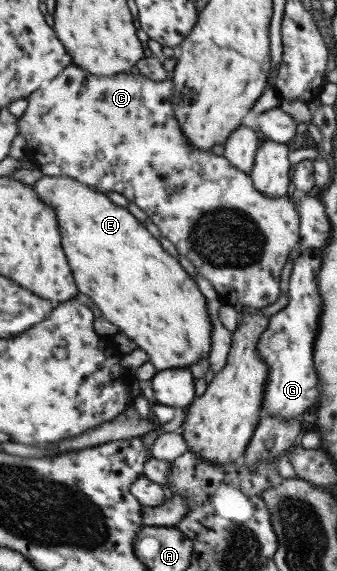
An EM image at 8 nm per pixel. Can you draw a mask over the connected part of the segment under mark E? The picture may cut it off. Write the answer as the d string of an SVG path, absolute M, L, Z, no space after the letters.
M43 176L43 179L38 180L34 185L35 190L39 193L47 204L50 204L58 212L58 221L61 232L63 234L63 248L71 260L71 268L75 268L75 278L79 284L79 290L83 294L89 294L90 304L93 305L98 311L99 315L104 317L107 321L112 322L118 326L125 335L133 340L137 347L143 349L148 356L148 361L155 365L159 371L164 371L173 368L190 368L192 364L203 360L203 358L210 358L213 336L213 321L209 316L208 298L201 292L196 280L191 280L191 276L187 274L187 270L181 266L181 262L171 256L167 252L159 239L155 239L151 232L145 229L143 223L138 220L134 213L129 212L127 207L115 204L106 193L99 191L95 187L84 184L82 181L75 180L67 176Z

